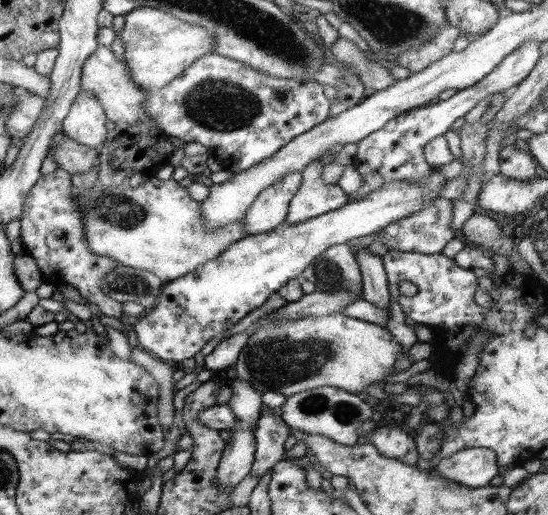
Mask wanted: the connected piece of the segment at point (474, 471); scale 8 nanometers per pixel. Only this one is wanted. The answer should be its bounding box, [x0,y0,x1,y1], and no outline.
[435,448,500,489]

